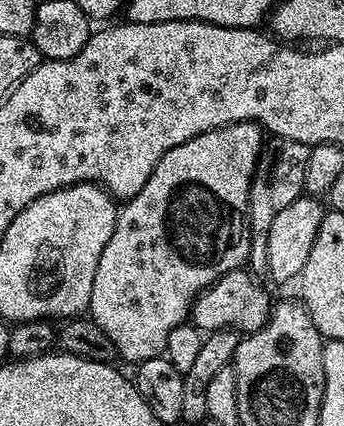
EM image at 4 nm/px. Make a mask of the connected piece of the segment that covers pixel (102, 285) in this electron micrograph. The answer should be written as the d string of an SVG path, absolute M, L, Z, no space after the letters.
M234 122L231 126L222 126L219 130L204 132L200 136L164 152L160 164L156 164L152 176L148 176L148 184L144 184L144 188L140 188L140 192L136 192L136 196L129 199L119 209L112 240L108 240L104 252L100 252L100 264L96 264L96 281L92 283L92 300L88 311L92 321L100 328L104 328L108 340L112 340L115 355L119 359L123 358L126 362L137 364L149 358L159 357L168 344L168 332L172 332L172 328L183 325L191 317L195 298L228 272L243 269L247 265L250 256L248 196L254 169L258 163L258 157L262 154L263 145L264 131L257 122Z

